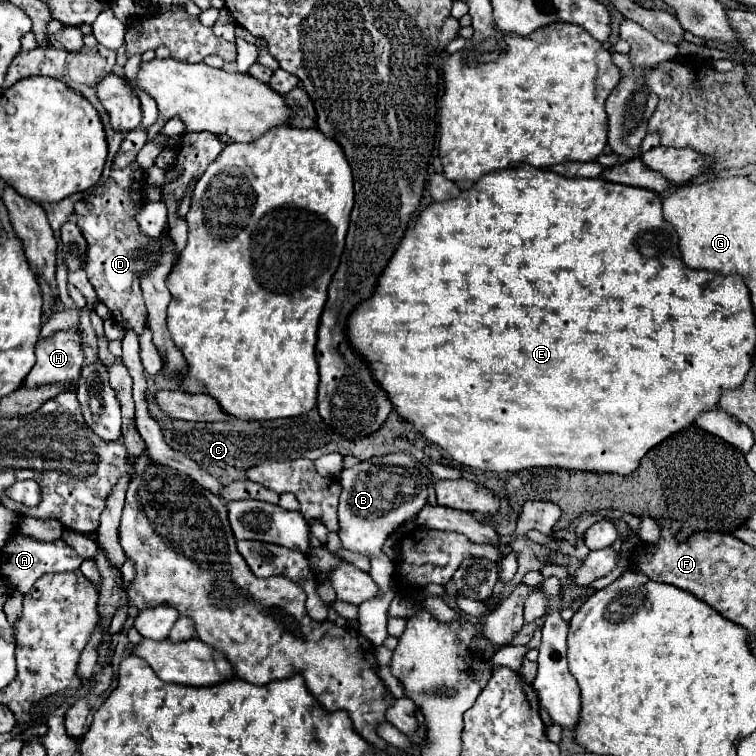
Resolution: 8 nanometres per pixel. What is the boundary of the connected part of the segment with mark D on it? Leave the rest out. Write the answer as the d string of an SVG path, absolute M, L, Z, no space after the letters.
M142 125L124 135L124 141L118 153L114 155L110 177L106 179L106 183L94 187L88 197L76 203L76 219L88 243L88 261L86 261L88 281L96 289L98 299L110 309L112 319L122 329L130 327L140 335L140 359L142 359L144 371L148 375L156 375L162 369L162 359L152 343L152 331L144 321L146 307L140 291L140 277L142 277L142 271L148 271L154 265L154 259L158 259L156 237L164 231L164 225L166 225L166 205L162 201L152 201L142 207L142 201L140 201L142 187L138 187L138 183L144 183L144 171L142 167L138 167L136 155L146 141L148 141L148 131Z

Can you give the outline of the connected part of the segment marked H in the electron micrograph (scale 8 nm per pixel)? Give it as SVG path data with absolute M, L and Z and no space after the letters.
M60 329L36 343L36 365L24 385L40 387L54 381L78 381L82 365L84 349L80 329Z

